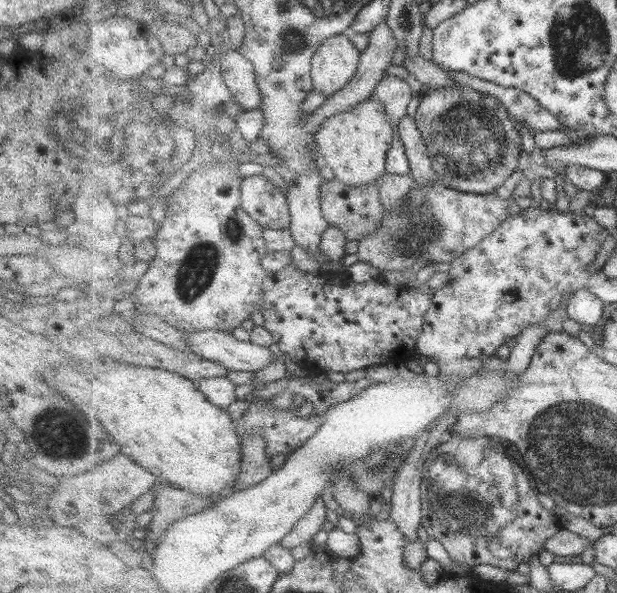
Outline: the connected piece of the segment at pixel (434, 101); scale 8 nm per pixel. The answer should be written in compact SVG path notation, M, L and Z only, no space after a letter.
M452 86L426 90L414 116L423 133L435 172L453 190L494 194L518 169L523 135L496 96Z

